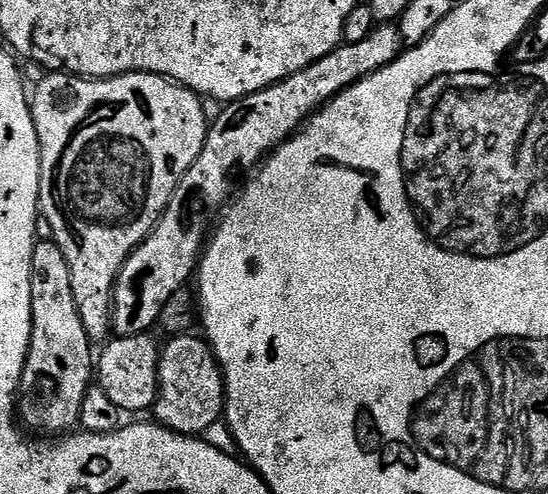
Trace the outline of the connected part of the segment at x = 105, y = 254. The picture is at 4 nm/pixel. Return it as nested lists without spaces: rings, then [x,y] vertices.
[[[52,71],[47,76],[48,78],[37,87],[36,93],[34,89],[30,97],[32,118],[40,144],[40,212],[50,221],[53,227],[52,240],[60,248],[62,255],[66,255],[66,263],[70,263],[74,299],[78,303],[82,323],[88,332],[88,340],[100,343],[109,336],[107,333],[110,333],[112,289],[116,285],[120,268],[124,266],[133,249],[139,247],[151,235],[153,227],[160,222],[160,216],[166,211],[178,183],[184,178],[186,171],[190,171],[194,159],[202,155],[202,147],[206,143],[210,123],[206,119],[206,111],[202,111],[200,94],[190,91],[177,81],[171,81],[169,77],[159,77],[157,73],[123,73],[120,77],[89,79],[77,77],[67,71]]]

